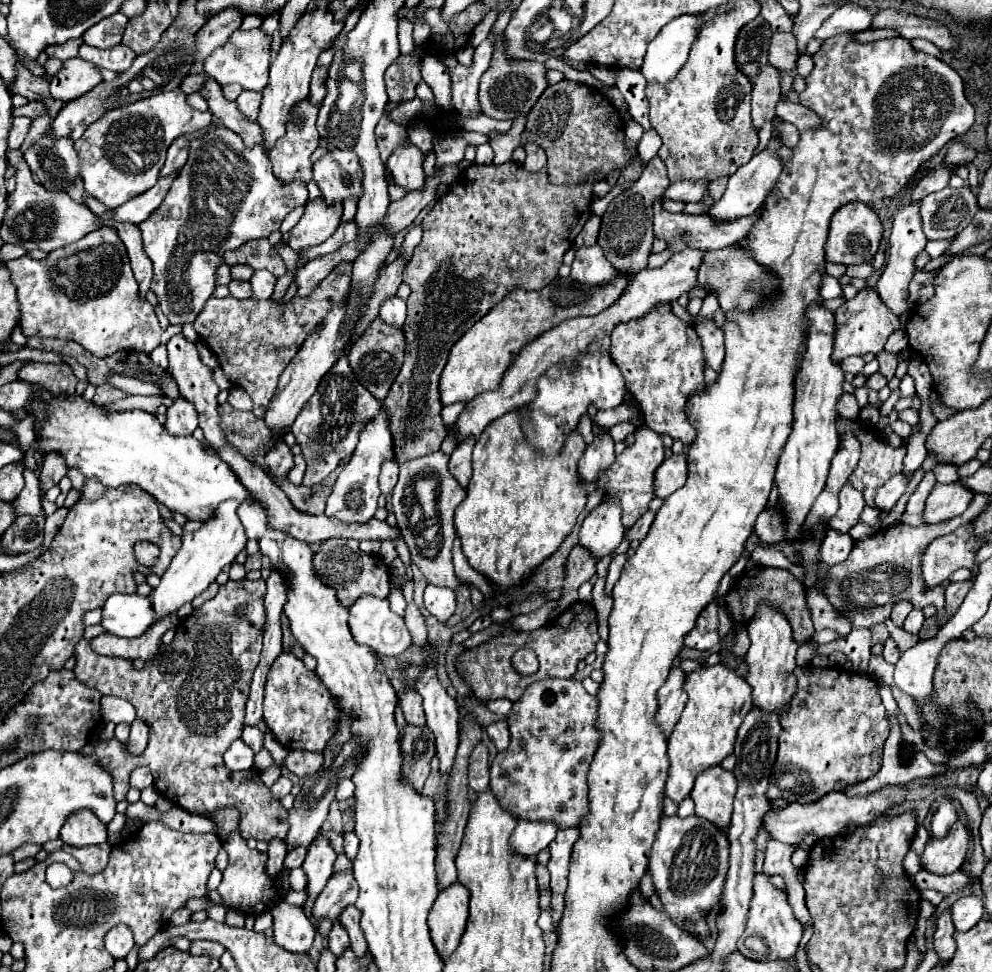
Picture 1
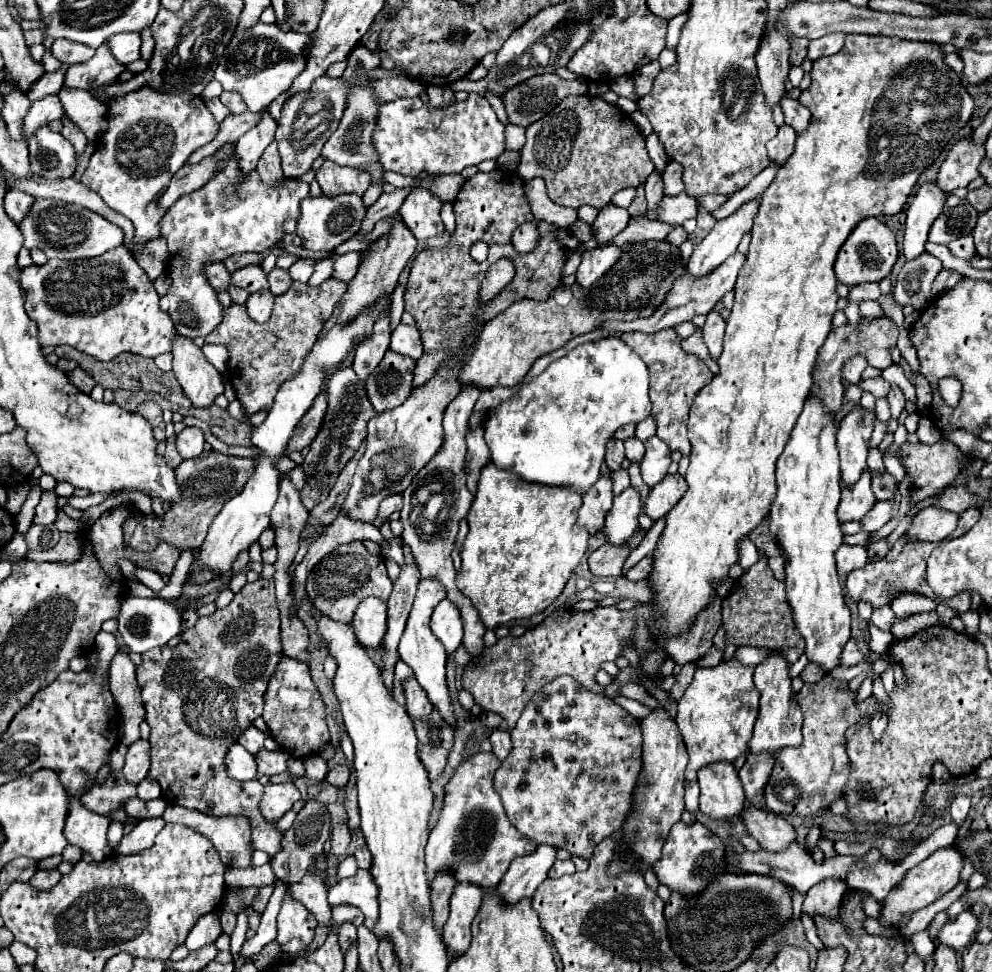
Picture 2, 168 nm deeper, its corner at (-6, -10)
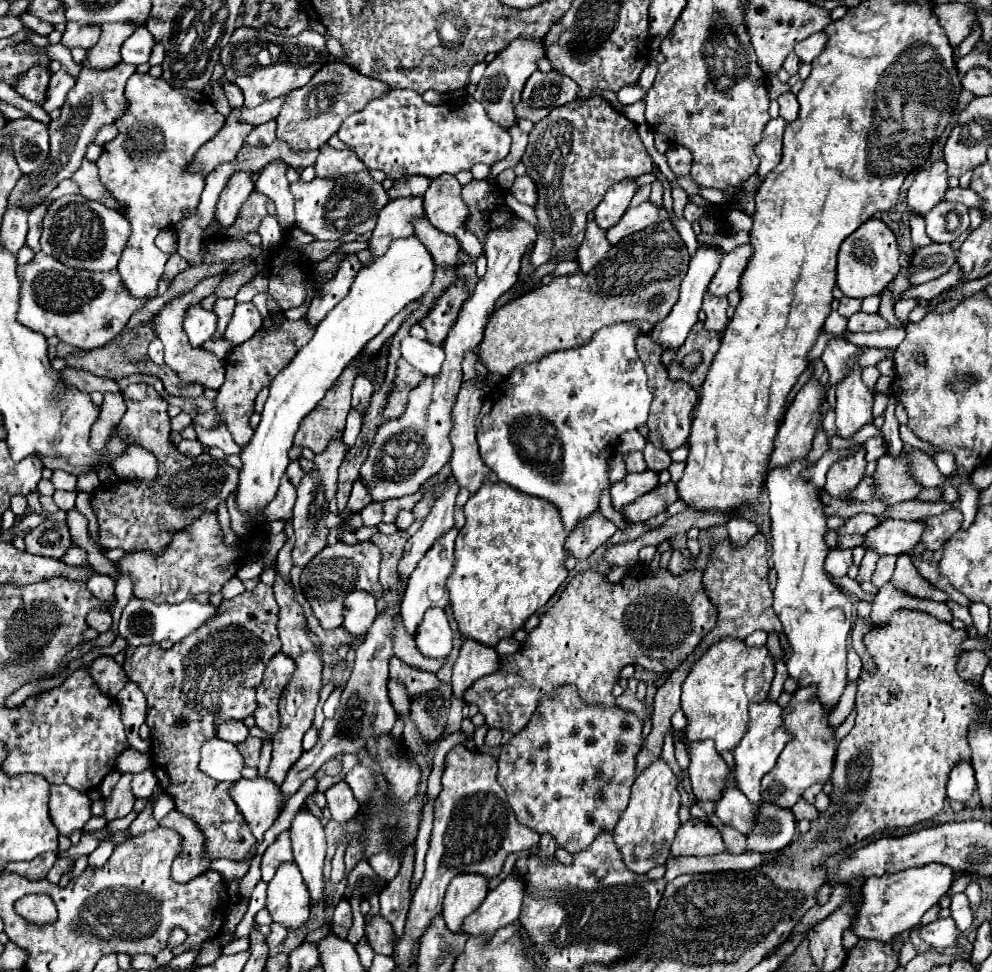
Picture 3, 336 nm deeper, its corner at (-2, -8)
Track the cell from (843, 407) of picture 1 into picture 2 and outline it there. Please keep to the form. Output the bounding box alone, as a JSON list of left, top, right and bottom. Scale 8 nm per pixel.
[812,318,898,414]

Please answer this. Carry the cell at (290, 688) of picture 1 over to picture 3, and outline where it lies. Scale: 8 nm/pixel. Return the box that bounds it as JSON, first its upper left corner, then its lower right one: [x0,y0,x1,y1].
[254,652,296,736]

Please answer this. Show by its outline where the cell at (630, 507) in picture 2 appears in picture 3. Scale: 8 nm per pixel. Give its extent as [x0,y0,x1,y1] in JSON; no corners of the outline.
[612,470,658,510]

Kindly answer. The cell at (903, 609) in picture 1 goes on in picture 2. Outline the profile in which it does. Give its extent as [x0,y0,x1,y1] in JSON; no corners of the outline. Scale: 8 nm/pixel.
[890,594,936,618]

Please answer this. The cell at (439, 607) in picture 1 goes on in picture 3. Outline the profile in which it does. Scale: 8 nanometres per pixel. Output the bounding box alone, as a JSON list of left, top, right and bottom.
[416,608,452,658]

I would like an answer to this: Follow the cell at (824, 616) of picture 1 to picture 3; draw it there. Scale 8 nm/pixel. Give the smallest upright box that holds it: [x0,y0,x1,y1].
[872,556,896,586]

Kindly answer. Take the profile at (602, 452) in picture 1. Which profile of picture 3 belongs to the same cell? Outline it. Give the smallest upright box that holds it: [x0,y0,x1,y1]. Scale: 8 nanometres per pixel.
[566,512,616,560]

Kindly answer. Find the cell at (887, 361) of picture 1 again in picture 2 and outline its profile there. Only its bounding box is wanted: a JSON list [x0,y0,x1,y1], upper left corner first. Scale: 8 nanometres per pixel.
[888,386,904,420]

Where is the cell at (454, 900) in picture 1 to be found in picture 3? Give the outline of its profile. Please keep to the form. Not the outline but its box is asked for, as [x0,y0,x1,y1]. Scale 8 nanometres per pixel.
[442,876,488,932]

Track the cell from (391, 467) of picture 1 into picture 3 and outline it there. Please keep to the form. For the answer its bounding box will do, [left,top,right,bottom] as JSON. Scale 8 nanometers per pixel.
[360,502,382,526]

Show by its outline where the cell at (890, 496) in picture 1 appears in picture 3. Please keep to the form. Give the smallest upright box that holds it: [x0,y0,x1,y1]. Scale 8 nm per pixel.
[836,514,878,548]

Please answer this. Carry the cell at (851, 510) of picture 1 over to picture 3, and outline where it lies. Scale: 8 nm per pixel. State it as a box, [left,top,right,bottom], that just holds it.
[824,448,866,500]

